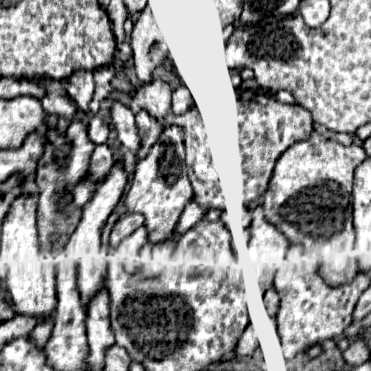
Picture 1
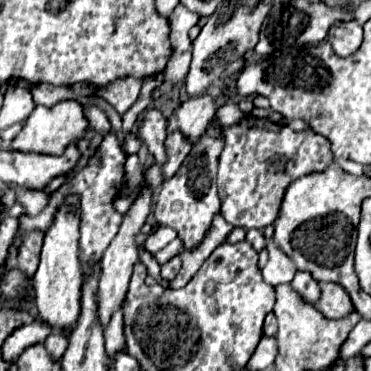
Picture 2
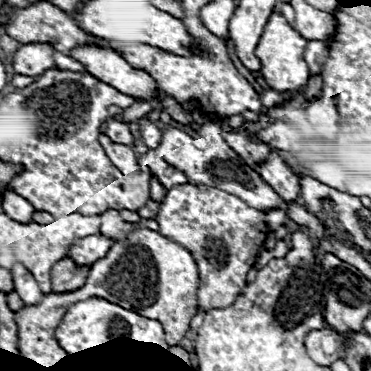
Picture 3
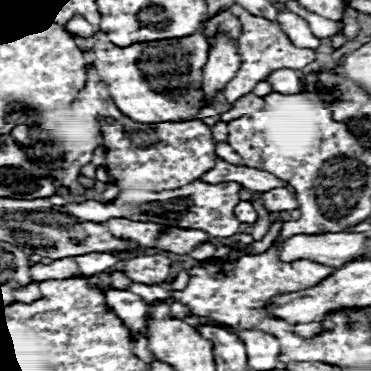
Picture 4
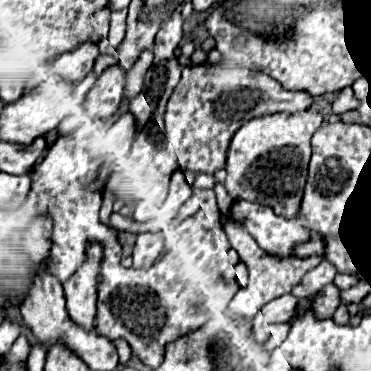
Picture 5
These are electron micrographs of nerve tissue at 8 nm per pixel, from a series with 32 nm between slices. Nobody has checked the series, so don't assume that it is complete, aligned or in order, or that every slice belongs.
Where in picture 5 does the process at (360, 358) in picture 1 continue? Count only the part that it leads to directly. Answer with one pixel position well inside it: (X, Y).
(328, 300)

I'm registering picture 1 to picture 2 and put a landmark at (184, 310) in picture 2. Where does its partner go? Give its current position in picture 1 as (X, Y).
(170, 295)

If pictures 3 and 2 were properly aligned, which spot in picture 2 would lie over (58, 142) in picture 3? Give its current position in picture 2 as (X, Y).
(194, 324)

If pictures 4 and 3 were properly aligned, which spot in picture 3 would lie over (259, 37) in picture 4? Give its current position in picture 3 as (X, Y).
(42, 252)

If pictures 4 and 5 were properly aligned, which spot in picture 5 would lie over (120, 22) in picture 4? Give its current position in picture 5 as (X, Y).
(336, 143)

